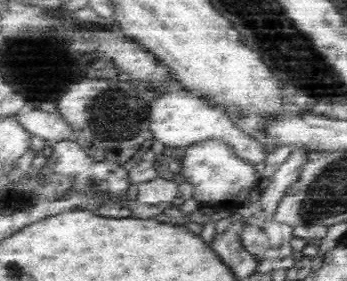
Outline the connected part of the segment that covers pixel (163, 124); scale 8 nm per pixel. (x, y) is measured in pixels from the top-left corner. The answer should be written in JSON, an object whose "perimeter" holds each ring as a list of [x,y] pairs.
{"perimeter":[[[175,88],[169,95],[155,98],[151,104],[149,121],[155,139],[171,148],[175,149],[183,146],[191,148],[200,146],[203,143],[221,143],[223,146],[228,147],[239,159],[250,163],[263,161],[259,152],[257,152],[257,148],[255,148],[255,144],[243,139],[225,114],[210,106],[195,94],[187,94],[185,91]]]}

